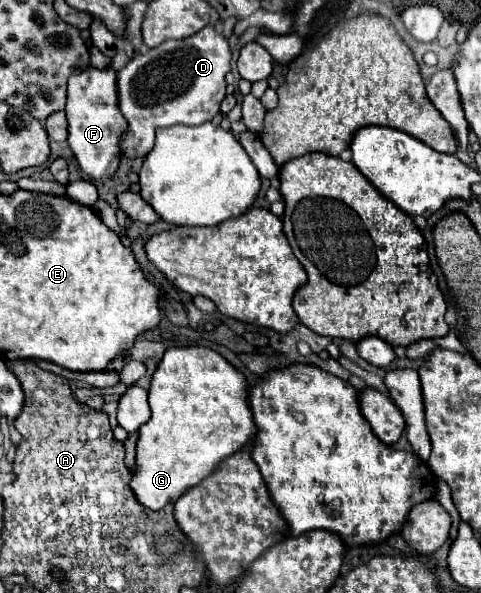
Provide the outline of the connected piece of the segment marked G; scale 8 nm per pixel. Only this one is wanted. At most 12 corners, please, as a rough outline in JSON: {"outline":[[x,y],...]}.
{"outline":[[165,352],[129,486],[153,512],[257,434],[245,374]]}

